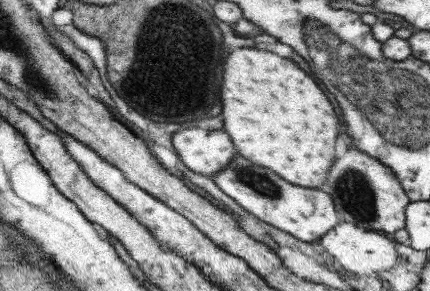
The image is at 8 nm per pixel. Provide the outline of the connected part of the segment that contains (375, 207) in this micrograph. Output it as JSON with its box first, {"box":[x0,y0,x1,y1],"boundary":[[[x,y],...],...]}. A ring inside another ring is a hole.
{"box":[321,148,410,235],"boundary":[[[351,148],[343,158],[335,160],[335,166],[328,173],[321,190],[331,196],[337,213],[345,222],[384,235],[393,235],[405,229],[406,209],[410,204],[407,193],[385,164],[365,152]]]}

